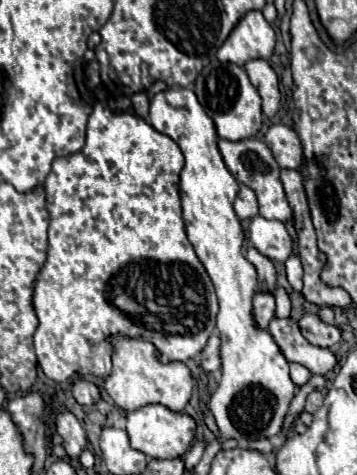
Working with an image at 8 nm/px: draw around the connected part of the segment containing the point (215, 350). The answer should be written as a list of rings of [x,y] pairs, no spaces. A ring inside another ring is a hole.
[[[212,334],[204,346],[204,350],[198,354],[198,362],[206,372],[214,372],[220,368],[220,338]]]

